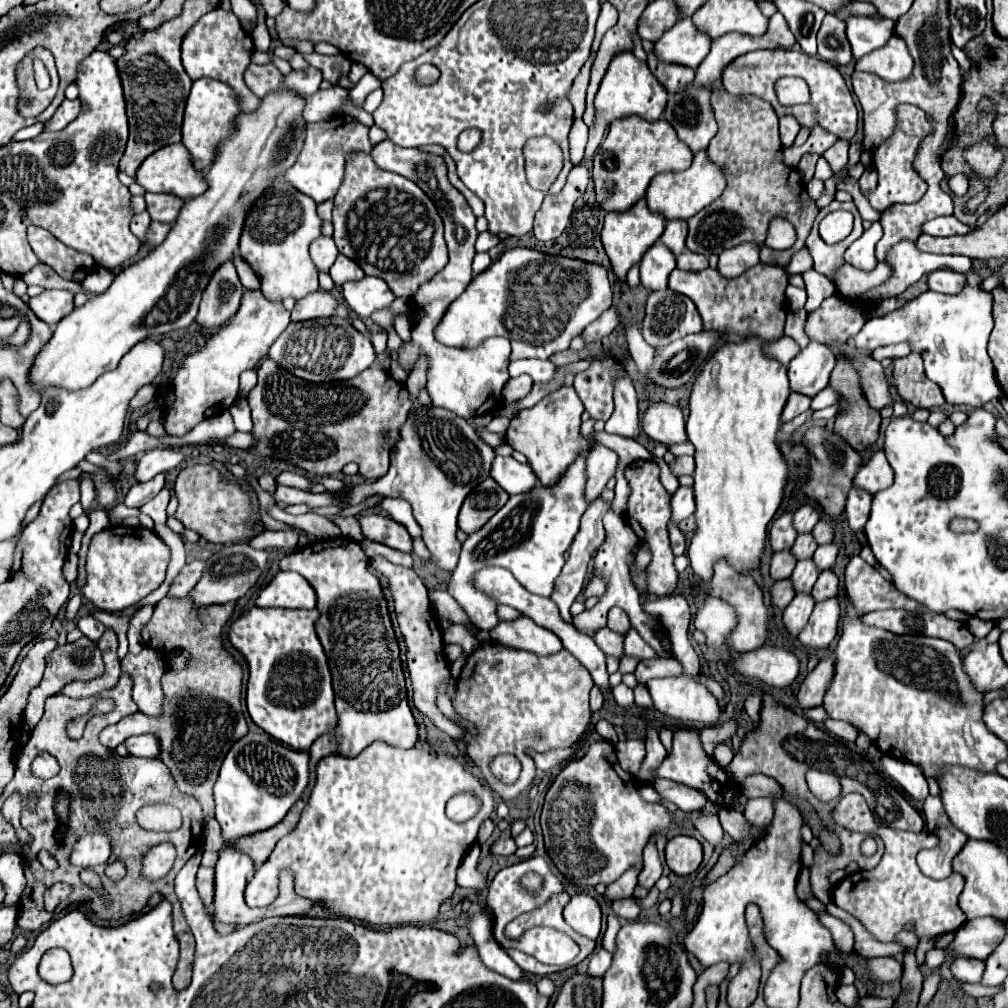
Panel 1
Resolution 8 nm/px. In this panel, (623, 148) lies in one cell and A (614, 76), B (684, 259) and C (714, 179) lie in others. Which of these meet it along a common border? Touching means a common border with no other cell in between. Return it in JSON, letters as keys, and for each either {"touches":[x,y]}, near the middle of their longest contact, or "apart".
{"A":{"touches":[637,115]},"B":"apart","C":{"touches":[668,171]}}

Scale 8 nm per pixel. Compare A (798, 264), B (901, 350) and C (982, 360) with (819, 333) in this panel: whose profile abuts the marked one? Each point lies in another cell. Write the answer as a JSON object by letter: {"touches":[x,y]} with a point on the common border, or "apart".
{"A":"apart","B":"apart","C":{"touches":[859,331]}}

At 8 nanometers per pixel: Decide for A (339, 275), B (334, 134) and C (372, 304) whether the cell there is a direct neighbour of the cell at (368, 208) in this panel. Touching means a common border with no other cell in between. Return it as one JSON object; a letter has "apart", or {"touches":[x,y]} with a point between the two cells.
{"A":{"touches":[355,262]},"B":{"touches":[345,168]},"C":{"touches":[385,283]}}

